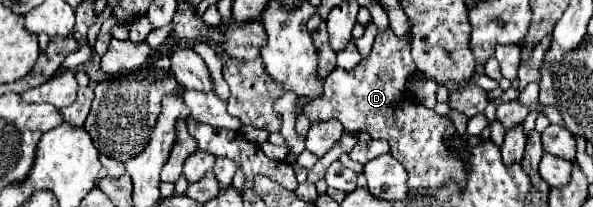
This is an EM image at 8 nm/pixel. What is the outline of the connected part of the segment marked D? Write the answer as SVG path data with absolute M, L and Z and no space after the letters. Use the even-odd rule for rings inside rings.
M388 28L374 40L368 60L362 60L356 70L344 72L336 68L324 80L324 94L304 106L304 116L310 122L340 120L346 132L368 132L372 138L384 138L390 144L392 156L406 168L408 186L436 190L446 180L454 180L458 188L466 188L466 170L462 158L444 140L456 138L456 128L448 116L438 116L434 110L414 102L406 90L398 90L398 82L408 82L416 72L410 56L410 42L394 36Z

